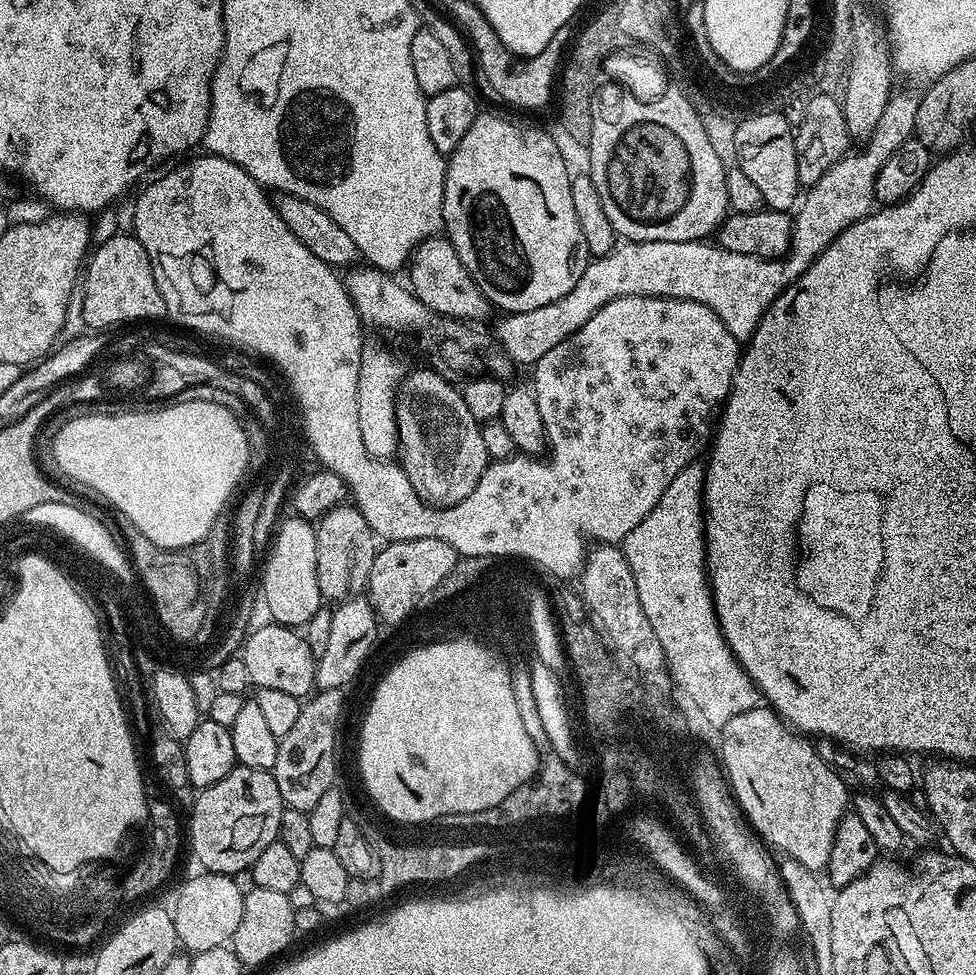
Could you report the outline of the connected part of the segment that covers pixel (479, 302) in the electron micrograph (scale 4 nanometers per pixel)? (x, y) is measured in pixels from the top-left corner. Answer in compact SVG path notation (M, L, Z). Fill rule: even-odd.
M437 234L426 238L412 251L406 265L407 283L416 297L437 316L449 320L477 322L484 320L490 311L488 299L480 292L480 287L470 278L466 266L462 266L462 258L458 258L458 250L450 243L447 235Z

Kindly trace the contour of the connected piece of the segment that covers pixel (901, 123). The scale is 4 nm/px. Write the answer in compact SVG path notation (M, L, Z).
M893 91L882 118L878 118L878 126L874 126L874 134L866 141L866 146L861 147L864 149L861 152L849 151L803 193L794 212L792 246L787 256L778 260L763 260L731 252L720 247L719 243L704 240L630 240L613 248L606 256L589 259L574 290L570 290L570 294L562 294L558 302L549 302L533 312L514 312L500 318L504 320L497 322L496 336L505 348L501 349L513 365L535 366L542 354L554 350L558 342L582 330L598 309L623 296L665 296L668 300L698 302L722 318L726 330L730 330L737 342L751 340L760 319L764 317L764 311L785 292L789 284L820 257L822 250L826 250L838 234L873 211L877 203L874 182L878 170L882 170L882 162L886 162L898 146L913 139L920 98L919 91Z

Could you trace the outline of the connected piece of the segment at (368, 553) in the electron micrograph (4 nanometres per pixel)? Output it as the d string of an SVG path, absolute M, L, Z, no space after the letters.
M351 503L340 504L321 516L315 525L318 590L325 601L343 602L359 597L367 589L370 566L378 551L378 537L360 509Z

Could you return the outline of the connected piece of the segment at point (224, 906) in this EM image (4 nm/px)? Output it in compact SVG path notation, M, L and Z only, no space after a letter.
M207 870L199 874L201 876L192 876L181 886L176 905L170 908L179 947L188 954L225 947L234 930L238 930L238 922L242 922L244 895L237 889L231 875Z

